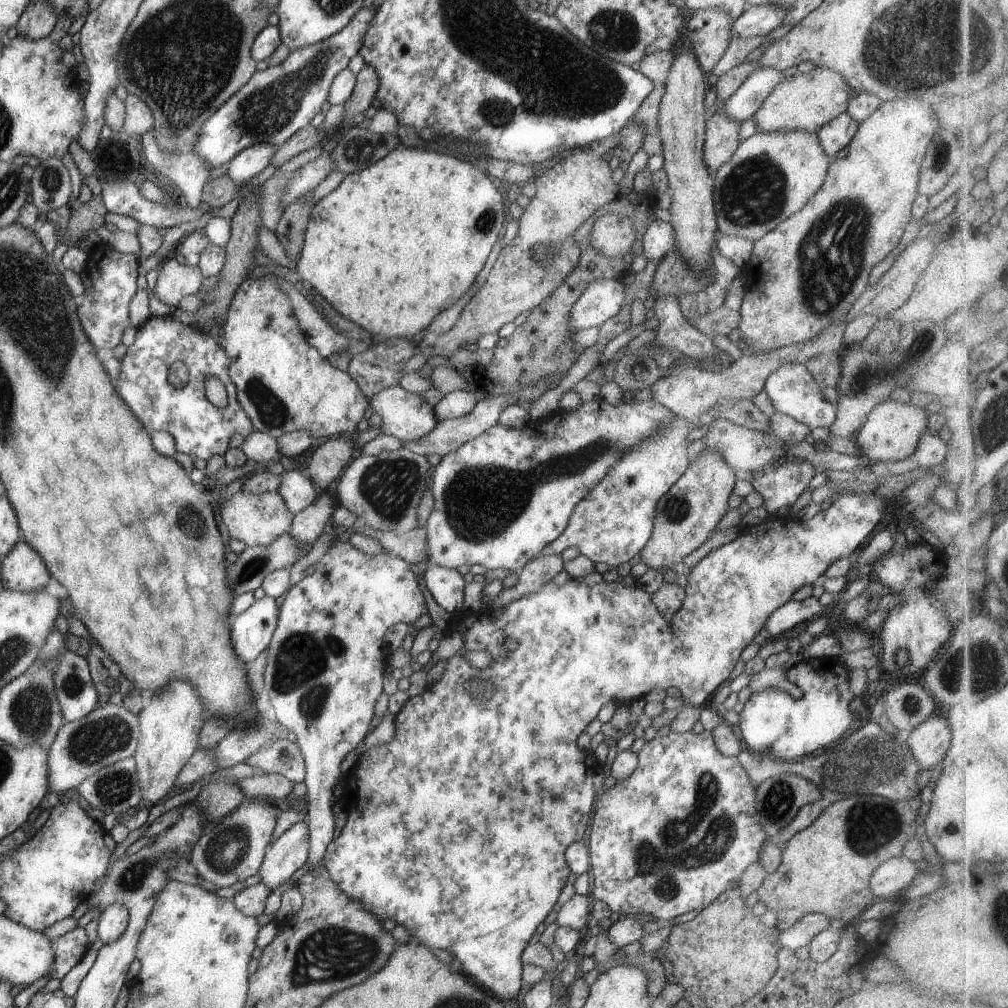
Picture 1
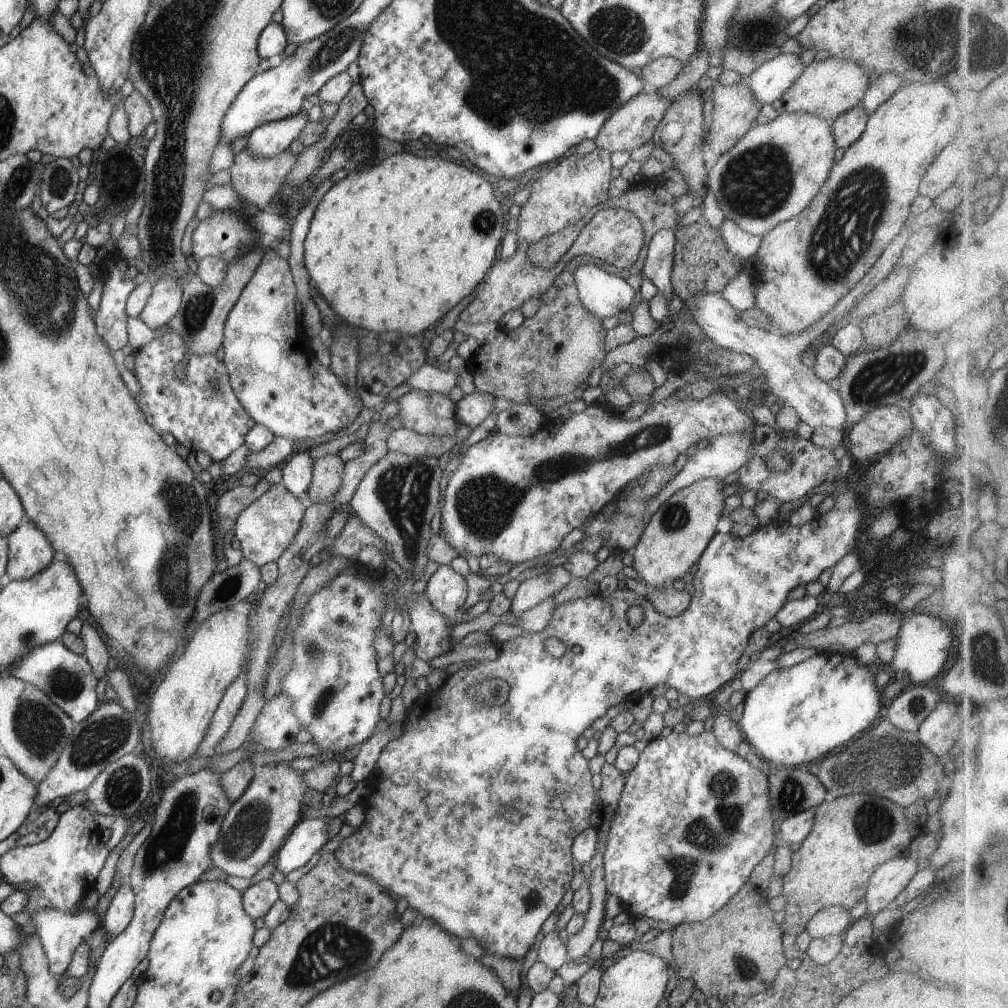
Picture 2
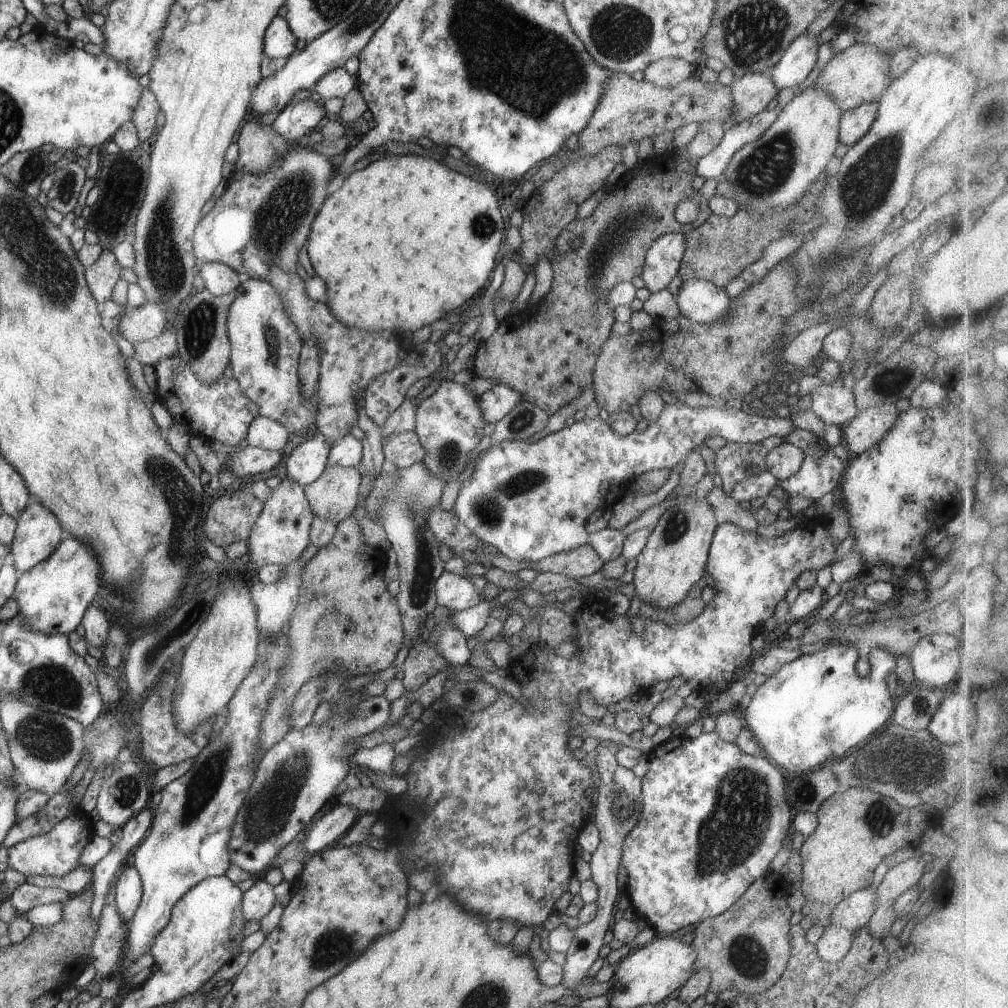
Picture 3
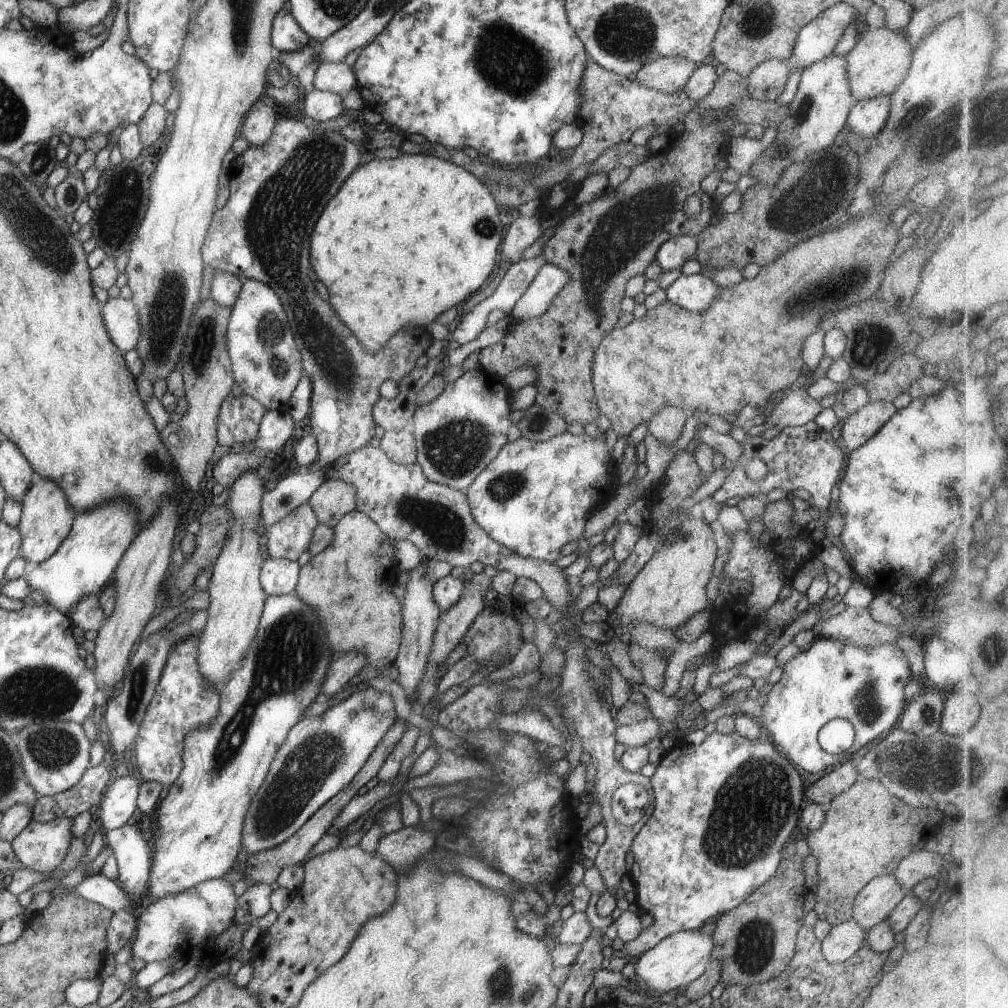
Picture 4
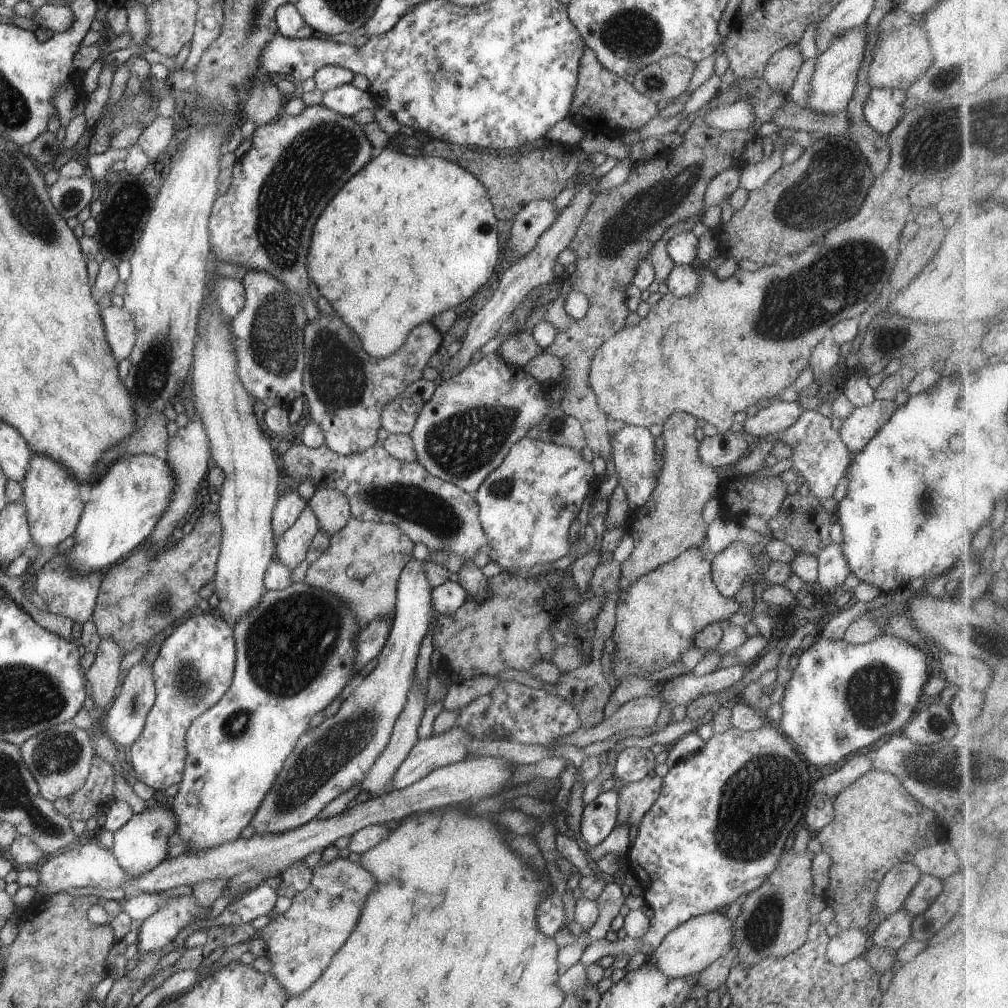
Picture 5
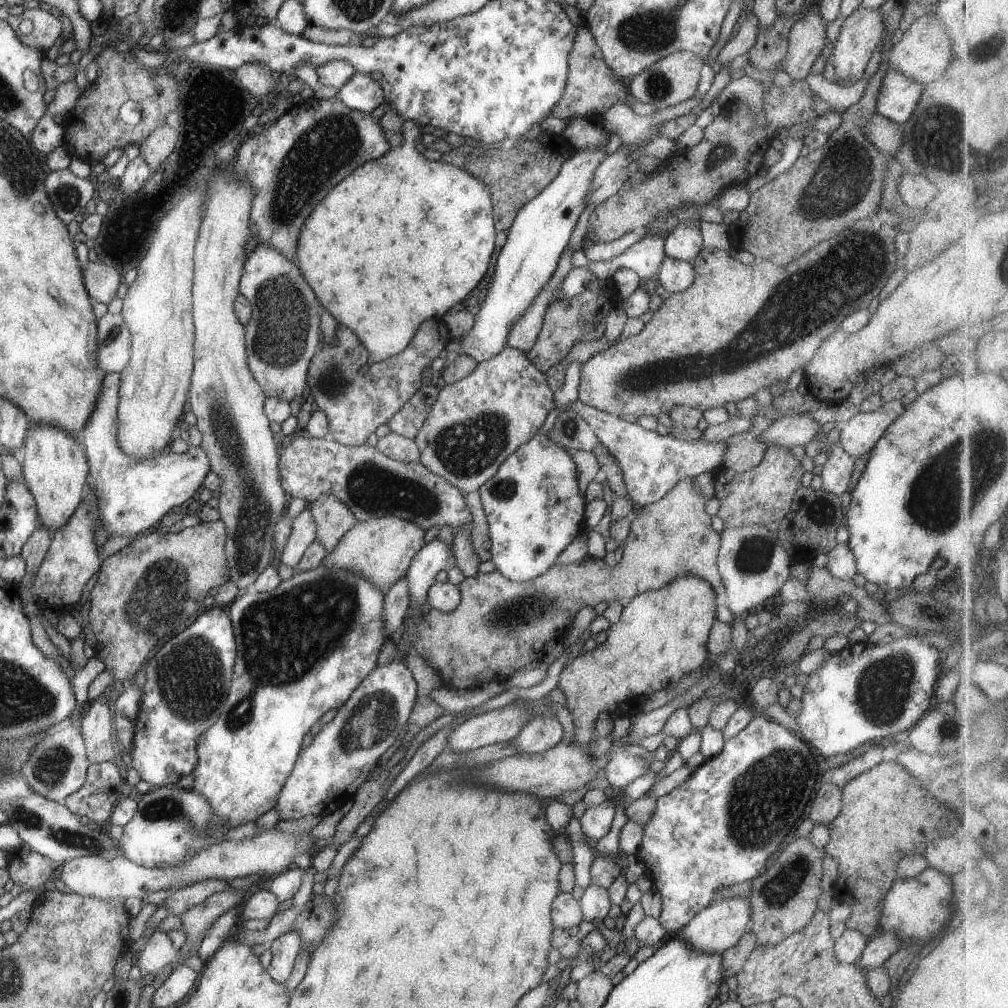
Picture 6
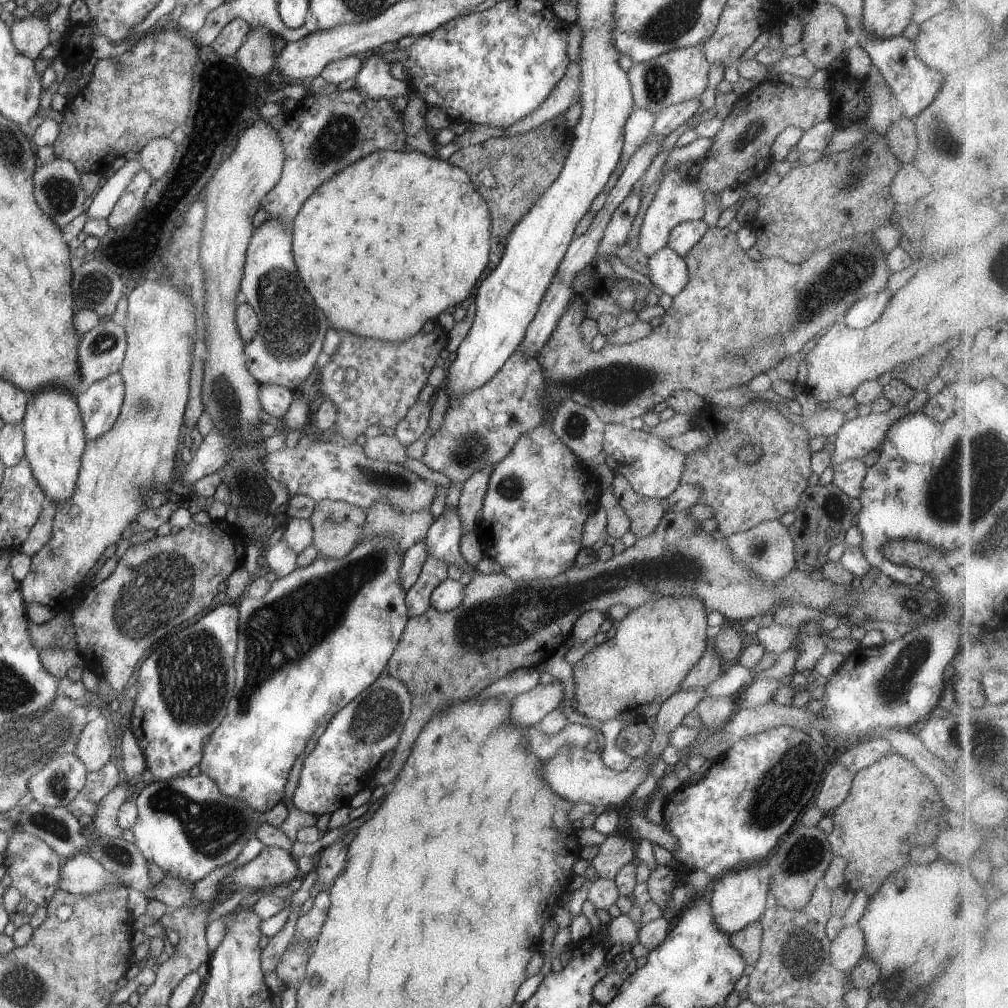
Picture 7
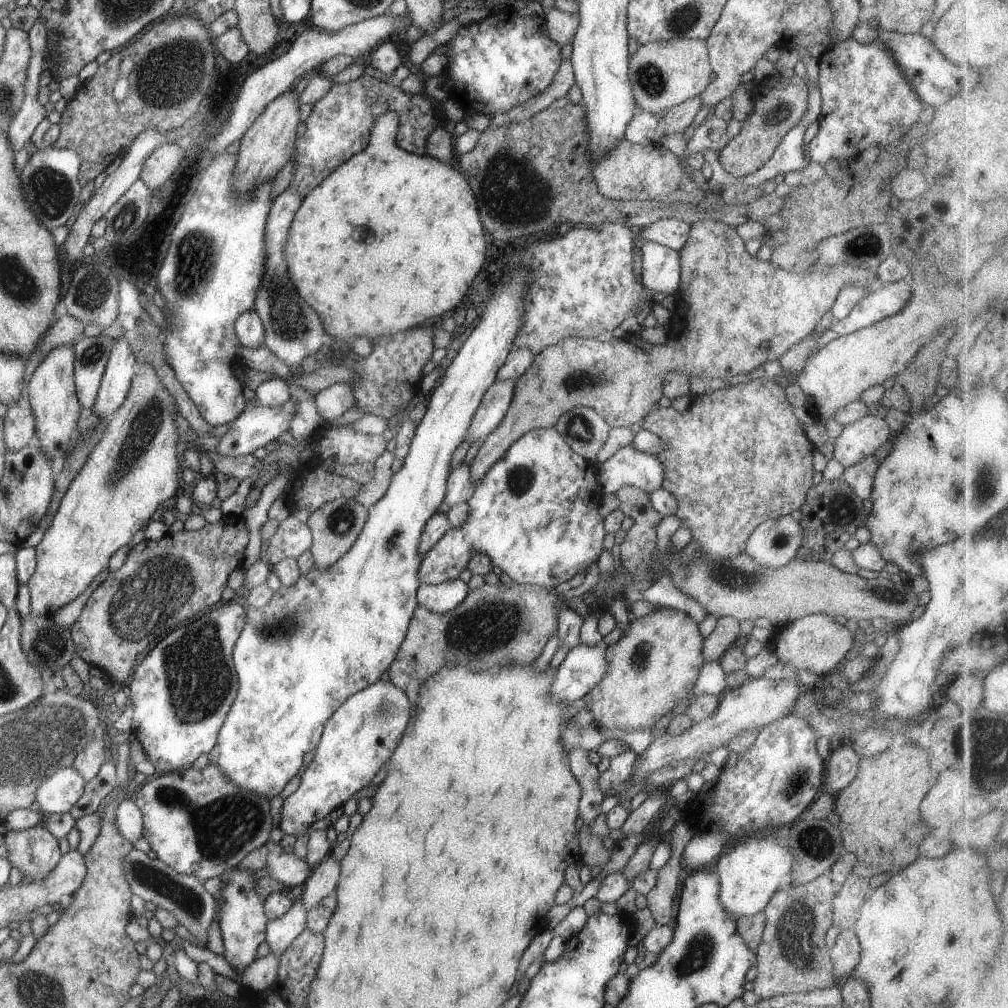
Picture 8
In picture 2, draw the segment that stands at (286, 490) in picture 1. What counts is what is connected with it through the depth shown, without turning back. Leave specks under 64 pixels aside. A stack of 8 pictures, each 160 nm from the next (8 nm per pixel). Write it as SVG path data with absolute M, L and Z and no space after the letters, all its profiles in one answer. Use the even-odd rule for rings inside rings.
M304 450L294 453L294 456L281 469L281 482L294 496L305 502L311 480L313 479L313 466L316 460L310 455L310 451Z

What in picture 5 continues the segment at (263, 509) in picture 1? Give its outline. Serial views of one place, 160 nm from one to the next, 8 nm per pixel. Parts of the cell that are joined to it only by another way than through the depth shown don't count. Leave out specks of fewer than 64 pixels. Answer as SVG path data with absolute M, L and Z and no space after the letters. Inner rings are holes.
M307 506L295 523L281 537L276 538L275 552L280 562L291 571L294 570L305 560L312 539L320 530L318 519Z

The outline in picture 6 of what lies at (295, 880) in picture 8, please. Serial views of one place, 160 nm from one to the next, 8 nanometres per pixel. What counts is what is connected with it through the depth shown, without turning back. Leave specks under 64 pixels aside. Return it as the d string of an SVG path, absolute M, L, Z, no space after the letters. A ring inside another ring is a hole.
M206 879L188 885L174 892L164 903L174 915L182 914L186 909L202 904L214 893L225 891L232 881L226 879Z

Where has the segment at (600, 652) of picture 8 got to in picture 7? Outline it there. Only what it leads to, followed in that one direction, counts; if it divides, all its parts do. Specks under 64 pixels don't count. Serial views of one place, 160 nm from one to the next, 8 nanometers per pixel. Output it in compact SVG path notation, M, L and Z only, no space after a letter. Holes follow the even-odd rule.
M559 679L515 696L511 706L511 725L526 730L536 726L548 712L562 706L564 686Z

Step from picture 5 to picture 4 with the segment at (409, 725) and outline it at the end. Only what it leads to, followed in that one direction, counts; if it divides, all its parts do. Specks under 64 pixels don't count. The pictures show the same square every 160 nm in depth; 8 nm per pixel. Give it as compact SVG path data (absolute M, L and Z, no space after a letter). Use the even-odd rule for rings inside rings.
M423 558L416 567L408 570L408 578L406 578L406 594L402 598L401 605L401 642L398 657L394 662L396 670L398 670L397 682L402 686L409 702L412 702L414 690L418 688L418 684L422 682L424 674L426 674L426 662L430 658L430 648L432 647L432 638L434 638L434 630L438 623L440 608L434 602L434 582L428 578L428 568L430 568L430 558Z

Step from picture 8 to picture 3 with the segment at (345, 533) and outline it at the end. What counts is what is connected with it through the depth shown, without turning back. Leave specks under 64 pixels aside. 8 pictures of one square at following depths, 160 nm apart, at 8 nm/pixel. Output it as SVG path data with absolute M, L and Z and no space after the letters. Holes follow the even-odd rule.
M327 466L314 482L304 486L315 516L339 523L354 514L359 503L360 481L357 467Z

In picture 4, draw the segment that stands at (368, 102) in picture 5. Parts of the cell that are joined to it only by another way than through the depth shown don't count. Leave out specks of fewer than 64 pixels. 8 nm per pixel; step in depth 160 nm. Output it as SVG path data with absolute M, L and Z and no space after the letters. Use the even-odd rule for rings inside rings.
M315 89L305 94L297 115L302 112L304 117L310 117L316 122L332 120L346 113L342 98L342 95Z

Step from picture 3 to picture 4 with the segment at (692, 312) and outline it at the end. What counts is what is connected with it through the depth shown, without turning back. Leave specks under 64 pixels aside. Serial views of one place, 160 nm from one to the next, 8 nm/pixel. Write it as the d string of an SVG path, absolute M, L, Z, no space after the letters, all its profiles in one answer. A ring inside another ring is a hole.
M704 274L682 275L665 290L667 301L688 312L706 310L718 296L720 288Z

